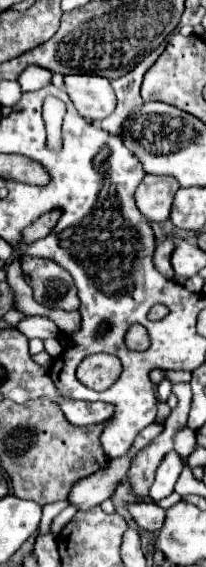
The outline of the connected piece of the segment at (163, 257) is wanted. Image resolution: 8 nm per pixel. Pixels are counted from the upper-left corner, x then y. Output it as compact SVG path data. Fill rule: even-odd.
M168 239L168 241L160 243L160 245L156 247L156 253L154 253L154 265L156 265L156 269L158 269L164 277L168 277L168 279L174 279L174 269L172 269L172 263L170 263L170 255L172 255L174 247L176 247L174 241Z

